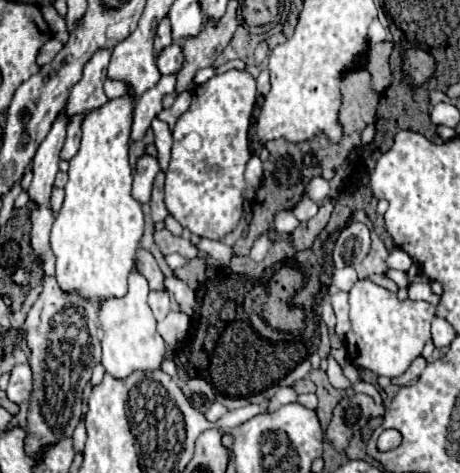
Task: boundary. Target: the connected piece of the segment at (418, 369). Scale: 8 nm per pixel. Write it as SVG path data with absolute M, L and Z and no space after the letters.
M419 355L413 363L411 363L411 367L403 373L403 375L399 375L399 377L395 377L391 383L395 383L395 385L409 385L411 381L415 381L421 373L423 373L423 369L425 369L425 365L427 365L427 359L423 357L423 355Z

